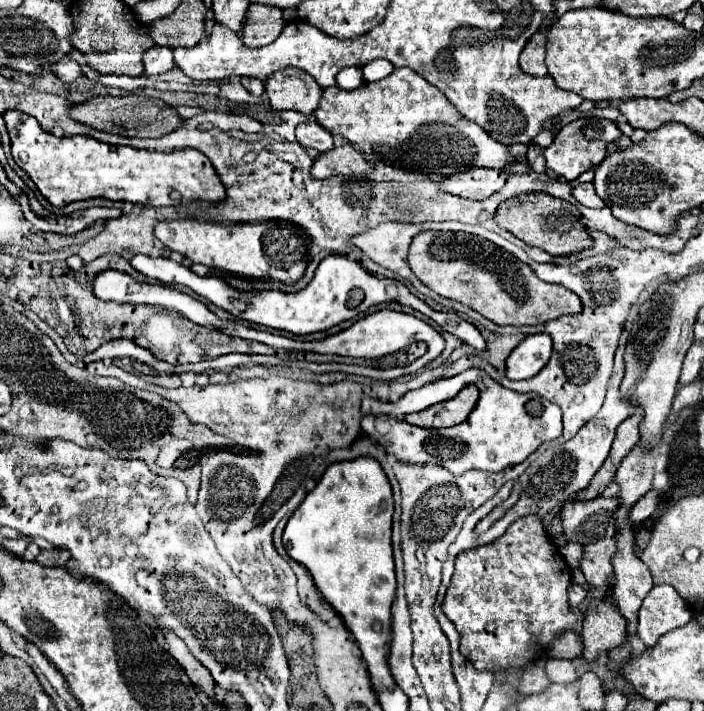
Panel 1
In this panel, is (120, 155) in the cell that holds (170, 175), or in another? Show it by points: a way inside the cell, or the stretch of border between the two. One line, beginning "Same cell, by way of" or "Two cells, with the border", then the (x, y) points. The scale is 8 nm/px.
Same cell, by way of (147, 164)

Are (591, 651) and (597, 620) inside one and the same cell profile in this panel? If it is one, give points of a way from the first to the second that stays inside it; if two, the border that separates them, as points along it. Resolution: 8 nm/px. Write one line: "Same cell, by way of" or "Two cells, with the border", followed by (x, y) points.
Same cell, by way of (588, 636)

